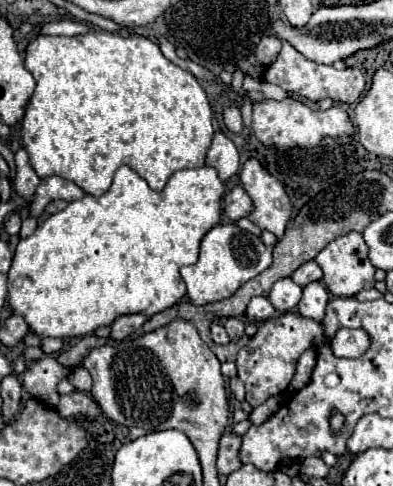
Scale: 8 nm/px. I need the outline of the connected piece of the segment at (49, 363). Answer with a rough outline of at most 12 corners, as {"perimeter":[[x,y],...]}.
{"perimeter":[[52,355],[30,363],[24,387],[54,407],[54,391],[66,365]]}

